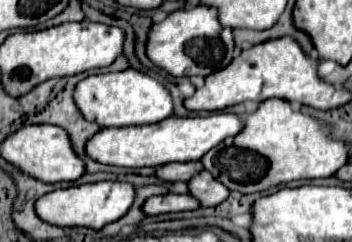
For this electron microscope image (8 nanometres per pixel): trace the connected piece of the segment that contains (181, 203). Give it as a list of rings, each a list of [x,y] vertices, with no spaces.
[[[167,193],[167,195],[157,195],[157,197],[147,199],[143,205],[143,211],[147,215],[159,215],[159,213],[171,213],[171,211],[193,211],[199,207],[201,203],[197,203],[193,195]]]

